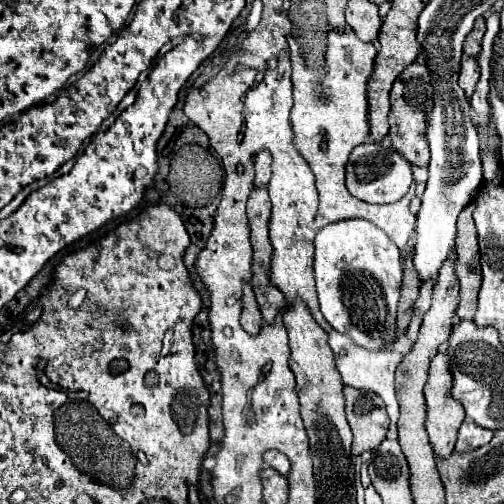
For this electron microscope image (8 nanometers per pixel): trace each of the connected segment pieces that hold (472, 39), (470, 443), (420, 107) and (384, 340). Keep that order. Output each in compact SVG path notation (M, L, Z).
M477 17L477 23L475 23L473 31L465 39L465 47L463 47L465 55L469 55L469 57L477 57L479 55L483 33L485 33L485 17Z
M465 419L459 429L459 439L457 439L455 451L461 451L461 453L475 451L477 447L487 445L491 439L493 439L493 431L475 425L471 419Z
M411 63L403 69L399 79L391 89L391 111L389 111L389 135L393 149L403 155L411 165L427 167L429 165L429 141L427 141L427 117L433 109L433 89L429 83L429 71L425 65Z
M347 219L329 223L315 235L313 257L319 307L329 325L367 349L389 347L395 341L395 315L403 279L397 245L367 219Z

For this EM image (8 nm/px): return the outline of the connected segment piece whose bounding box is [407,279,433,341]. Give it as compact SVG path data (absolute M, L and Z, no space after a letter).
M429 279L427 283L423 283L421 289L419 289L419 297L417 297L417 301L415 301L413 317L411 317L411 323L409 323L409 329L407 329L407 337L409 337L411 341L417 339L417 333L419 333L421 321L423 321L423 315L427 313L429 305L431 305L431 293L433 293L433 279Z

